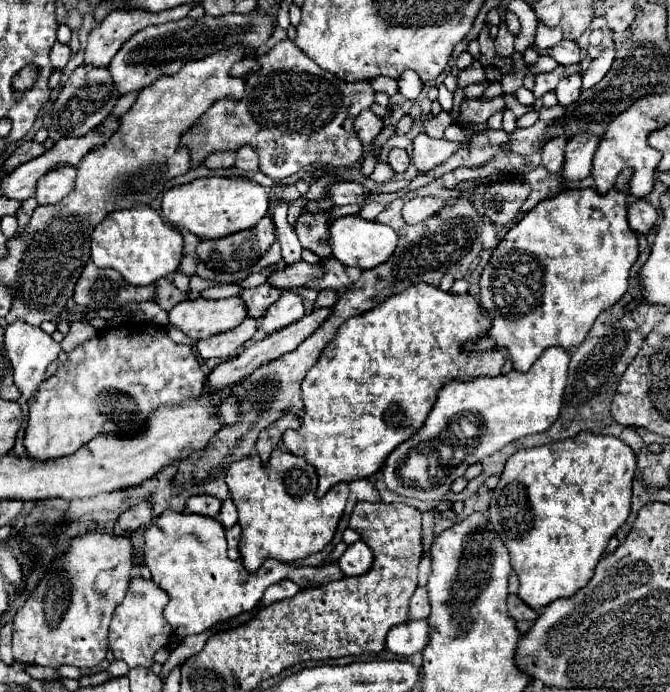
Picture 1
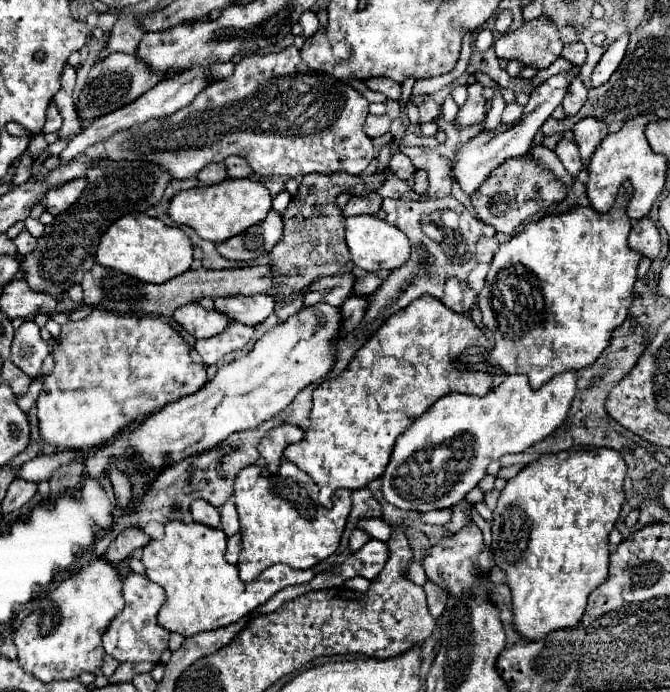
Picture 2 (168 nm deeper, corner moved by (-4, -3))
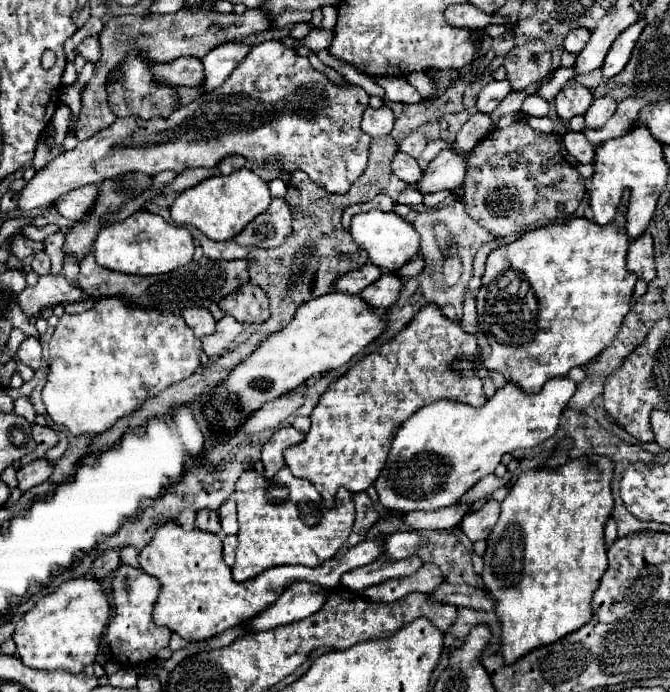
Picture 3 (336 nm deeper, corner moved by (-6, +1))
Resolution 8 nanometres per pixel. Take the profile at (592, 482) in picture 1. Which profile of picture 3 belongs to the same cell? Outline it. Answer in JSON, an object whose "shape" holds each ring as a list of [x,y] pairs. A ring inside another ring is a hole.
{"shape":[[[578,458],[578,460],[572,460],[560,468],[538,468],[538,470],[530,470],[530,472],[524,472],[520,474],[520,478],[516,480],[516,484],[512,486],[510,494],[506,496],[506,500],[502,502],[502,512],[500,512],[500,518],[488,538],[488,548],[482,556],[484,560],[484,568],[482,568],[482,580],[484,580],[484,586],[486,590],[490,592],[490,596],[496,600],[496,616],[498,620],[502,622],[502,648],[500,648],[500,654],[504,656],[504,662],[506,664],[514,664],[516,660],[520,660],[520,656],[526,656],[528,652],[532,652],[534,648],[540,648],[540,646],[548,646],[548,644],[554,644],[556,640],[564,638],[566,634],[582,628],[590,616],[592,616],[592,596],[594,596],[594,590],[600,586],[600,578],[602,574],[606,572],[608,568],[608,560],[606,560],[606,546],[604,546],[604,524],[606,520],[610,518],[612,514],[612,506],[614,506],[614,500],[612,500],[612,492],[610,492],[610,482],[612,482],[612,464],[608,458]]]}

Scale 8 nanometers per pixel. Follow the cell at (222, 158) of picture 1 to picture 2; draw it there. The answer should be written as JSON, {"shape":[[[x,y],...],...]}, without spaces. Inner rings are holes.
{"shape":[[[218,162],[218,164],[210,164],[206,168],[202,168],[202,172],[198,172],[196,176],[200,180],[202,186],[210,186],[210,184],[218,184],[218,182],[224,182],[228,178],[228,172],[226,172],[226,164],[224,162]]]}

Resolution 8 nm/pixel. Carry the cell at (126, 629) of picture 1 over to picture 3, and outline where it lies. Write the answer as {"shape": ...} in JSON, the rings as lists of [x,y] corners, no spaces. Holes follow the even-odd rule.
{"shape":[[[120,564],[112,576],[112,602],[114,614],[106,628],[106,642],[112,650],[112,656],[122,666],[136,666],[148,660],[154,660],[160,648],[166,648],[172,632],[168,628],[156,626],[152,622],[154,602],[160,592],[160,582],[150,574],[144,574],[140,568]]]}

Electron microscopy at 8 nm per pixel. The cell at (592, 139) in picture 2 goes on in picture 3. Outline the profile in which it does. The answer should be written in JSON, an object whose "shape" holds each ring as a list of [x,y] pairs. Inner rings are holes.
{"shape":[[[600,96],[600,98],[594,98],[592,106],[588,108],[586,112],[586,126],[588,128],[598,128],[598,126],[604,126],[608,122],[608,118],[616,112],[618,108],[618,102],[614,102],[610,96]]]}

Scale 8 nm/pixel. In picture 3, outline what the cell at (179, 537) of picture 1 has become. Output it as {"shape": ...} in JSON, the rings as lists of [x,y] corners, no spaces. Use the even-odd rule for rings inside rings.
{"shape":[[[166,522],[156,530],[152,542],[144,546],[138,560],[140,568],[160,582],[160,596],[152,612],[154,624],[170,628],[174,634],[188,642],[200,642],[252,620],[264,608],[268,608],[268,604],[274,604],[276,596],[280,596],[288,584],[306,580],[334,588],[344,572],[370,564],[380,556],[380,552],[384,552],[384,534],[372,540],[362,540],[342,558],[332,558],[316,568],[276,566],[268,572],[262,572],[260,578],[236,582],[230,574],[230,568],[222,560],[222,540],[218,536],[202,530],[186,532],[176,522]]]}

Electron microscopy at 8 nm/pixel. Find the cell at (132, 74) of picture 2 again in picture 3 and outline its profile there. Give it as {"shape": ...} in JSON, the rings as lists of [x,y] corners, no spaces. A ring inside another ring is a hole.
{"shape":[[[176,58],[168,64],[156,64],[152,72],[156,80],[164,80],[162,84],[170,86],[198,88],[200,80],[204,80],[204,66],[198,58]]]}

